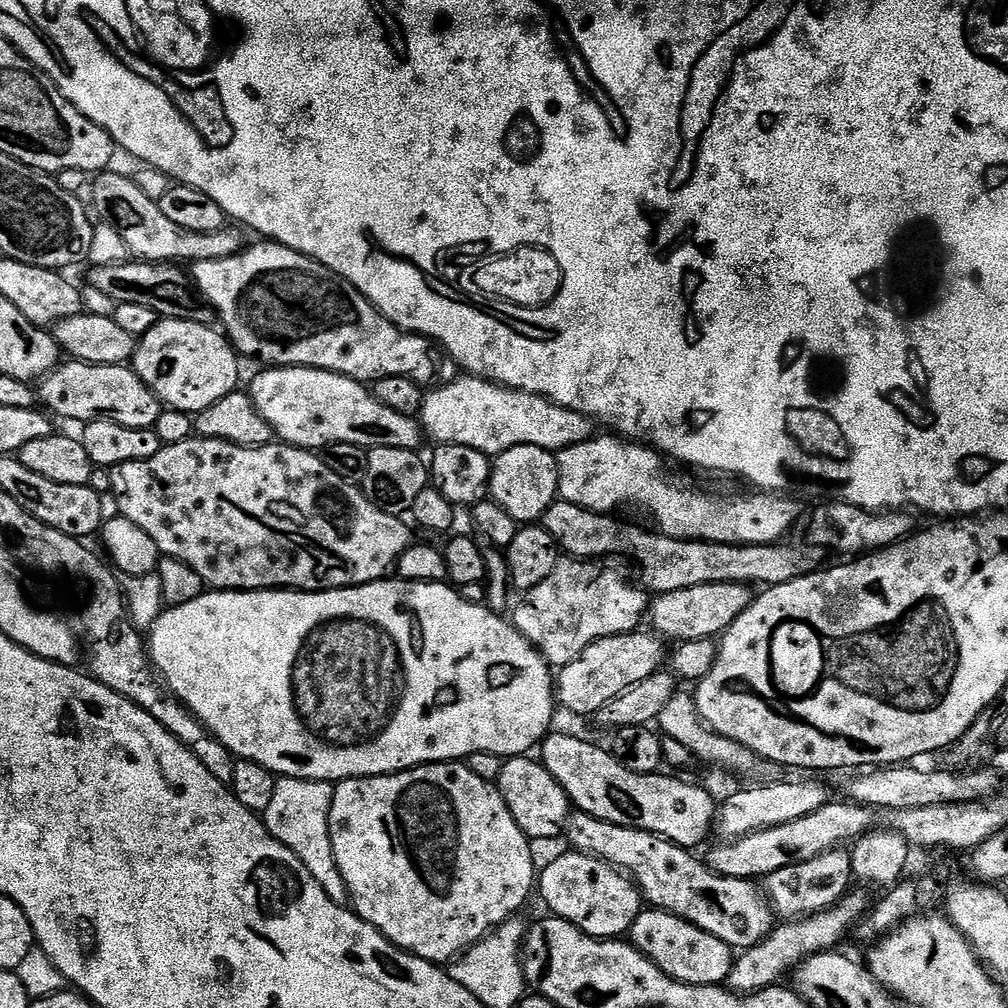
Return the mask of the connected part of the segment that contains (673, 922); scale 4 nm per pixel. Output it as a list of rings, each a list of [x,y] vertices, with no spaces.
[[[641,911],[640,917],[632,924],[630,942],[650,958],[658,970],[670,974],[670,978],[678,982],[690,982],[694,986],[724,984],[732,969],[734,950],[731,946],[722,942],[722,938],[714,938],[714,934],[706,934],[706,930],[698,930],[698,926],[669,912]]]

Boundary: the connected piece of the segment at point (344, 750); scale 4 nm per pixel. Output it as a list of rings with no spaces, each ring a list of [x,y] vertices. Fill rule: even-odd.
[[[399,578],[329,592],[208,590],[190,602],[163,609],[146,636],[148,655],[168,691],[204,723],[222,746],[232,751],[233,757],[258,762],[258,766],[266,766],[277,777],[339,782],[367,776],[393,776],[408,768],[421,768],[423,764],[460,762],[475,752],[498,754],[502,758],[531,753],[549,735],[553,727],[552,711],[558,708],[553,669],[544,655],[516,631],[515,623],[507,624],[501,613],[493,612],[483,603],[475,604],[455,591],[459,592],[444,582],[423,584]]]

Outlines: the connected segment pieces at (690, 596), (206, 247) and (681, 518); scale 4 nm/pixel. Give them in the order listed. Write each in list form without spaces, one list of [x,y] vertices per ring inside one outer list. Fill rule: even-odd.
[[[708,584],[657,595],[650,604],[651,631],[665,641],[710,640],[727,632],[754,599],[746,584]]]
[[[105,170],[95,177],[92,184],[92,204],[90,208],[103,223],[109,224],[116,231],[118,238],[126,242],[129,253],[137,261],[163,264],[165,262],[181,262],[188,260],[192,264],[210,262],[218,258],[230,258],[241,251],[240,236],[232,226],[225,226],[216,232],[195,232],[182,230],[166,214],[162,214],[157,201],[146,198],[142,190],[131,178],[131,175],[119,176],[116,170]]]
[[[596,434],[586,442],[578,442],[555,453],[560,487],[558,496],[561,501],[607,514],[615,513],[615,508],[641,508],[652,515],[653,522],[657,524],[655,527],[670,539],[699,540],[702,543],[724,543],[726,546],[738,547],[744,544],[779,544],[800,516],[800,504],[792,494],[773,494],[760,490],[752,494],[756,496],[703,496],[700,492],[683,492],[678,485],[668,481],[664,473],[665,461],[655,448],[616,434],[604,435],[608,436]]]

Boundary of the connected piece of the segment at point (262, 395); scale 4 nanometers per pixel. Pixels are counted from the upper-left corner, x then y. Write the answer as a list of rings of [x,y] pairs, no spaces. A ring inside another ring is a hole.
[[[265,367],[246,388],[254,406],[266,418],[273,433],[283,443],[292,444],[295,448],[323,450],[332,444],[349,443],[350,446],[365,450],[374,448],[411,448],[419,449],[420,443],[426,440],[426,433],[417,417],[397,414],[390,406],[382,406],[376,397],[361,381],[351,380],[337,372],[327,372],[321,368],[274,368]]]

